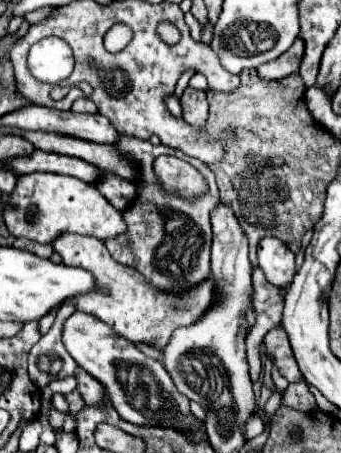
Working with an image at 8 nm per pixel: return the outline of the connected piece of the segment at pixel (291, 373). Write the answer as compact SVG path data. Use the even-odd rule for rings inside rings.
M274 327L266 333L264 337L264 343L268 347L268 355L274 357L282 377L286 377L290 383L296 383L296 381L304 381L302 379L302 373L298 369L298 363L292 355L292 347L288 343L288 335L282 327Z

